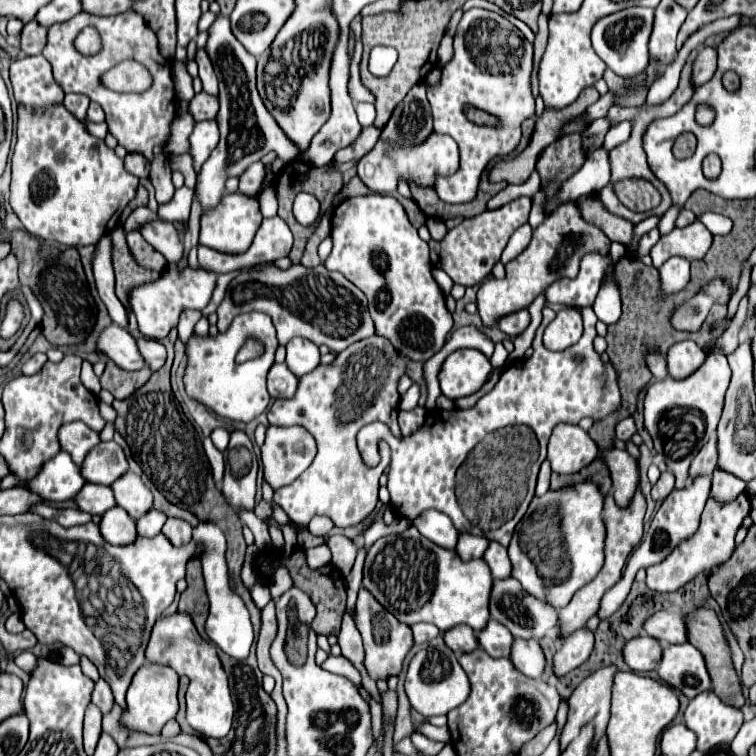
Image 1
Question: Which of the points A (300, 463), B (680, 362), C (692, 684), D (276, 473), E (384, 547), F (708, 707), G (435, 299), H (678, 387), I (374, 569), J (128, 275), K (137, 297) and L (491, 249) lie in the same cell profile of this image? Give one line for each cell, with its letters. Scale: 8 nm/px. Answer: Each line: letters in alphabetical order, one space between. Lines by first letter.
A D
B
C
E I
F
G
H
J
K
L

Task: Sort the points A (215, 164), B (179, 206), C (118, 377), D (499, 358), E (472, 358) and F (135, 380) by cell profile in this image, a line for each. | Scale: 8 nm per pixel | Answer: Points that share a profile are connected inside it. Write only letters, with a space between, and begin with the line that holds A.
A
B
C F
D
E

